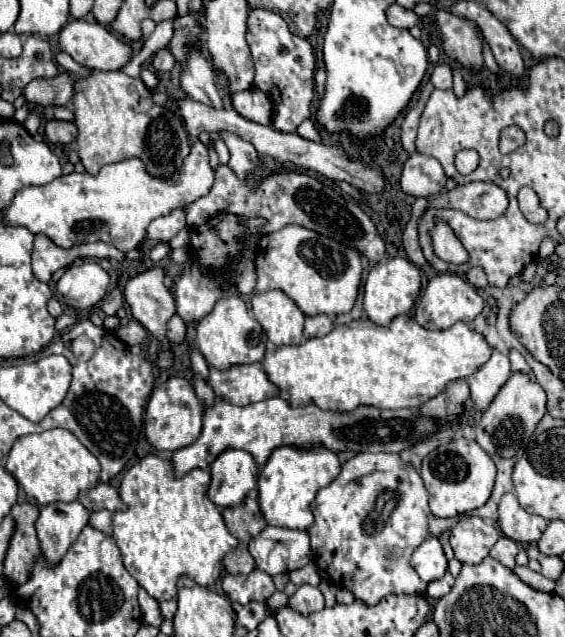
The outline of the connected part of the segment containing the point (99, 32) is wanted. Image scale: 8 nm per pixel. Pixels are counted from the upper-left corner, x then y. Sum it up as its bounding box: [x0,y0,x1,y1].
[59,19,131,71]

